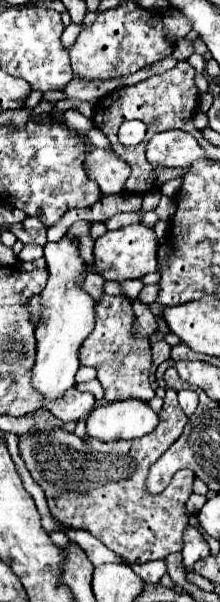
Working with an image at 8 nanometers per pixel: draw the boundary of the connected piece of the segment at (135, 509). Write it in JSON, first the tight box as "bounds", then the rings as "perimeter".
{"bounds":[19,360,195,564],"perimeter":[[[169,360],[157,366],[157,384],[163,386],[167,394],[155,432],[143,438],[117,442],[99,442],[93,438],[81,440],[75,434],[55,428],[51,432],[37,432],[29,438],[21,436],[19,440],[19,452],[25,466],[33,480],[43,488],[51,514],[75,530],[91,532],[129,564],[163,560],[171,552],[181,552],[183,532],[189,524],[185,502],[193,494],[195,474],[191,470],[175,472],[161,494],[151,494],[145,488],[149,468],[181,436],[187,424],[187,416],[177,404],[177,392],[163,382],[163,374],[169,366]]]}

